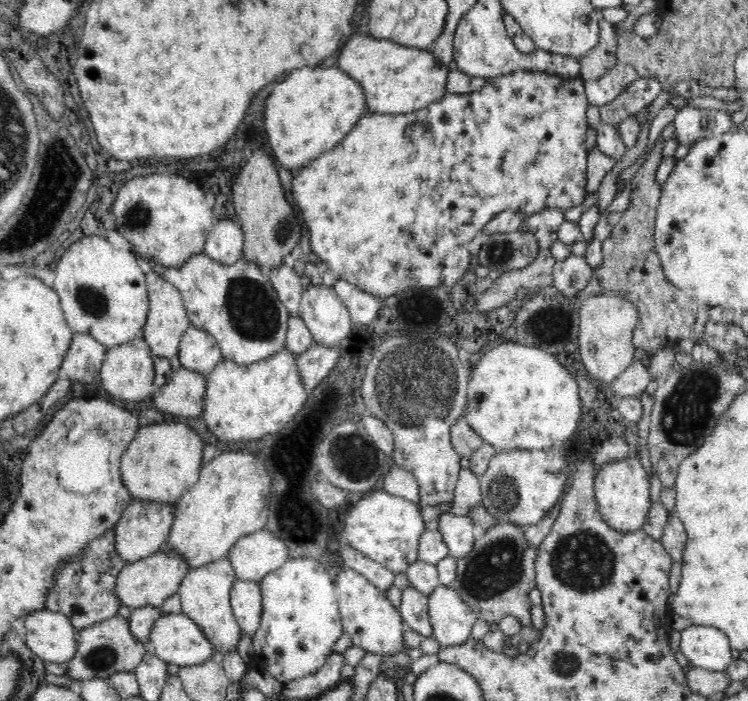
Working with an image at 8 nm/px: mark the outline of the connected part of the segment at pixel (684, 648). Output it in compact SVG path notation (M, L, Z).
M692 625L680 632L679 650L692 666L726 671L732 657L729 638L713 626Z

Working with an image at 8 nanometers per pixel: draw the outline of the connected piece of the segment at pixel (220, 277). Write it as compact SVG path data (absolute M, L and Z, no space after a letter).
M200 253L177 269L163 268L153 261L144 266L179 289L189 321L215 338L223 359L248 366L267 361L286 347L290 315L272 287L267 272L254 262L242 258L228 266L219 265Z

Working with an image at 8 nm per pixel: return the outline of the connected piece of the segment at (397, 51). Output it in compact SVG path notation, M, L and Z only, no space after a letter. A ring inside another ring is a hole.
M352 36L340 50L338 68L362 87L367 113L400 115L439 101L446 94L447 74L453 66L440 64L428 50L411 49L386 39Z

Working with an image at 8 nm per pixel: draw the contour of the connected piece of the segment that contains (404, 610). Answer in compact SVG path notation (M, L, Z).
M408 584L402 591L399 613L403 618L403 624L410 626L414 632L418 632L424 638L433 636L432 623L427 609L427 596Z

